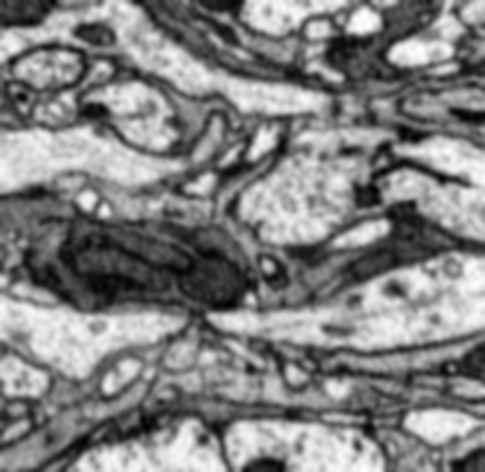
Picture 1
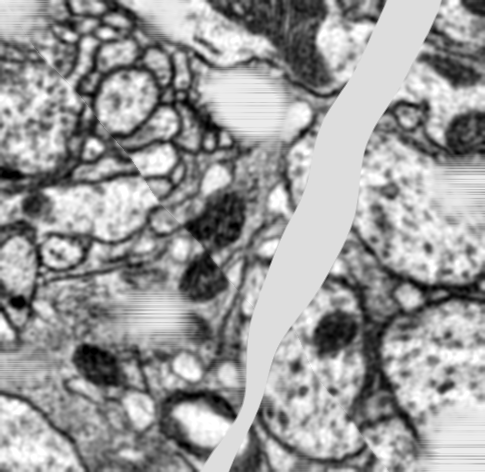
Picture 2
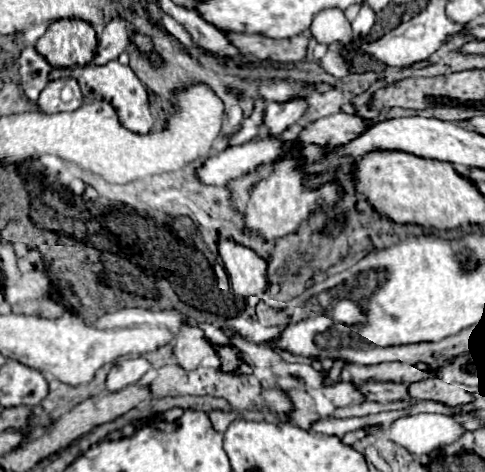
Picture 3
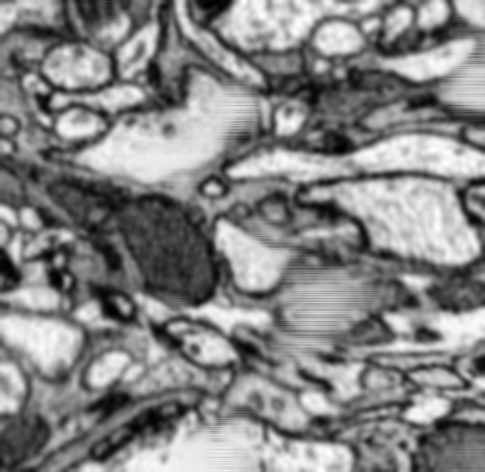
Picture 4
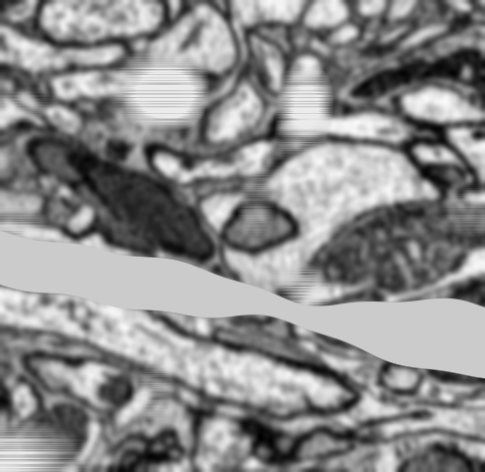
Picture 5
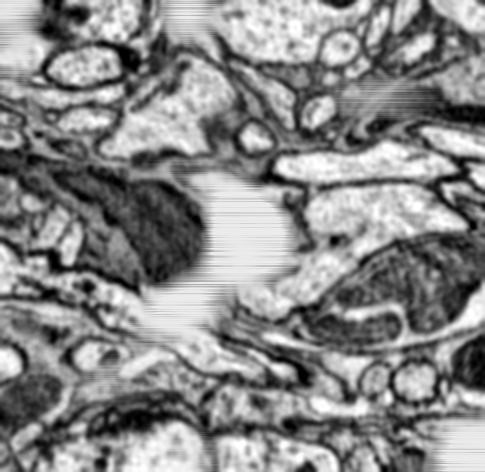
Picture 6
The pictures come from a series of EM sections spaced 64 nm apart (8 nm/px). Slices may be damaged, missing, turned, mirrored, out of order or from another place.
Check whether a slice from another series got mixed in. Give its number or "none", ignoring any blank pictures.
2

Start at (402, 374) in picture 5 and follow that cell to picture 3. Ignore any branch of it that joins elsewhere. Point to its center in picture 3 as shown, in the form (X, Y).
(437, 389)

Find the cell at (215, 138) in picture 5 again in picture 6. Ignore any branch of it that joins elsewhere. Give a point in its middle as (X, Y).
(258, 137)

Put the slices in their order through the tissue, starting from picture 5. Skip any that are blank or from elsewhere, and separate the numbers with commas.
5, 6, 4, 3, 1

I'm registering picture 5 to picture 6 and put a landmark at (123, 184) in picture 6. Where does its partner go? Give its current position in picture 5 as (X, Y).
(110, 171)

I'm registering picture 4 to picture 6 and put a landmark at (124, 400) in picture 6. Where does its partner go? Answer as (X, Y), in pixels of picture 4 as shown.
(132, 412)

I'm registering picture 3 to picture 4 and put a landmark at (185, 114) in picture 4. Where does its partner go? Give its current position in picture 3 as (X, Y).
(159, 103)

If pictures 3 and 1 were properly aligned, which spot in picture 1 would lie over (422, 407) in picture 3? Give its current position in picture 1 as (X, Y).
(433, 399)

